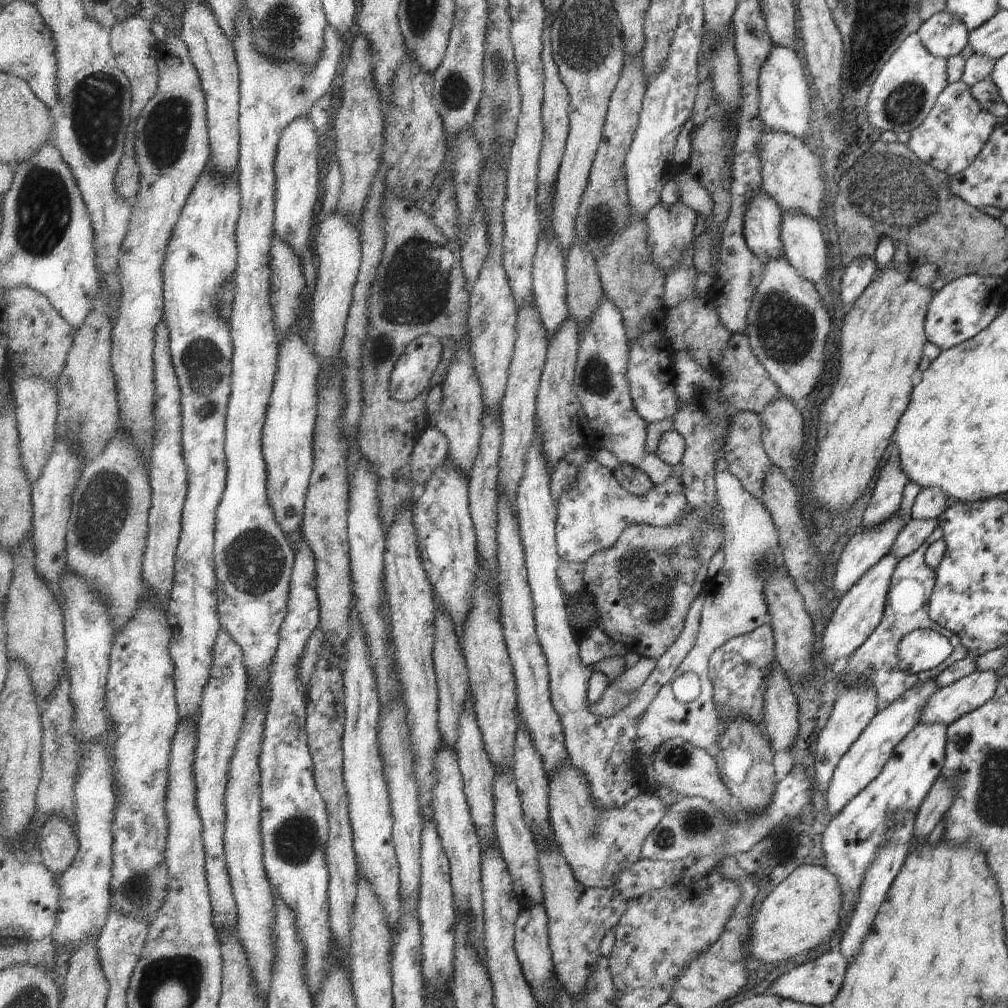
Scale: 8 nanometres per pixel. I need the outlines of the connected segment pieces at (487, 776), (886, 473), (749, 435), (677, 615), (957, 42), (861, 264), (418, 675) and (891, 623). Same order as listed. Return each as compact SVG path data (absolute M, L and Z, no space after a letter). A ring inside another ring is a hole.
M469 694L463 713L459 718L459 737L456 752L458 753L460 770L464 777L466 796L470 803L472 818L484 851L487 847L497 844L498 839L494 828L494 779L496 778L496 768L491 763L490 755L487 753L486 743L477 716L474 698L472 699L471 694Z
M893 454L891 460L887 460L881 468L879 477L873 486L873 492L871 492L871 499L862 513L860 528L857 528L856 532L874 528L890 520L898 512L907 482L908 479L900 470Z
M737 411L729 424L729 436L721 448L728 472L741 484L741 487L755 499L761 497L764 475L771 466L770 459L764 454L760 442L758 416L750 411Z
M690 508L690 514L686 517L684 524L674 525L669 527L655 527L649 524L635 524L627 526L627 529L623 532L623 535L619 538L619 541L611 549L603 550L596 553L586 564L586 570L583 574L583 579L586 585L587 591L593 596L593 600L598 608L599 614L599 627L614 641L621 641L624 643L624 647L627 652L635 652L643 657L650 657L654 660L661 659L670 649L675 645L675 642L679 639L679 636L685 629L687 612L691 606L695 606L695 598L699 594L703 594L703 590L706 589L708 581L712 579L708 576L708 570L710 569L710 559L718 551L723 551L722 546L722 524L711 523L710 519L706 518L706 515L701 512L693 511Z
M942 11L923 21L915 34L928 54L947 60L963 50L968 31L955 16Z
M863 256L851 261L839 275L839 300L843 306L852 305L859 298L863 290L872 282L876 269L872 258Z
M413 508L398 511L394 524L386 532L386 588L390 597L395 658L401 672L403 698L408 707L410 740L416 757L415 771L420 787L420 804L424 822L434 818L434 787L438 772L434 770L435 758L441 749L442 736L438 726L438 678L434 668L434 621L438 610L434 587L423 567L414 522Z
M937 526L917 550L901 558L895 564L888 583L885 607L883 608L879 625L872 634L867 636L867 640L847 658L845 671L841 672L838 676L839 687L841 684L855 685L860 679L866 679L866 682L871 686L875 694L875 709L877 711L884 710L885 707L892 704L912 687L926 681L933 681L947 666L966 658L968 655L971 656L953 632L934 624L928 618L928 601L936 575L934 570L925 564L924 553L925 550L927 550L927 546L936 542L941 536L941 528ZM918 628L929 628L939 635L942 635L949 644L951 644L952 652L951 655L936 668L930 669L929 671L920 671L915 675L909 675L908 673L903 673L897 667L897 662L899 662L897 646L901 638L904 638L907 634L914 632Z

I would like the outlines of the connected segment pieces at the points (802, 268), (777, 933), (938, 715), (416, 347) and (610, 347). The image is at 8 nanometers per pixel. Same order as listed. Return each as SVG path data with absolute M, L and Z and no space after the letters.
M781 211L779 243L783 258L802 278L815 284L825 275L827 250L815 219L800 211Z
M822 864L801 865L776 884L759 904L751 926L749 956L779 966L789 958L814 950L836 931L841 916L842 895L837 880Z
M988 671L972 674L937 689L923 704L917 723L940 723L947 727L982 706L994 694L996 677Z
M434 335L417 338L395 366L390 394L395 401L409 403L429 386L433 372L441 362L441 342Z
M603 296L598 304L594 317L582 332L574 379L575 391L587 419L590 420L590 426L597 435L598 446L613 452L621 463L641 468L655 485L664 484L672 477L681 478L685 472L681 463L670 466L656 453L646 450L649 424L638 414L630 396L630 380L627 377L630 340L622 312L608 297Z

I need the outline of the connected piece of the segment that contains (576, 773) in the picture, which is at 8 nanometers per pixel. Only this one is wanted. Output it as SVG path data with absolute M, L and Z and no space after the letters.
M571 758L550 780L550 826L575 878L590 889L609 889L619 876L642 860L642 847L667 815L668 807L651 792L643 792L623 807L596 805L586 773Z

